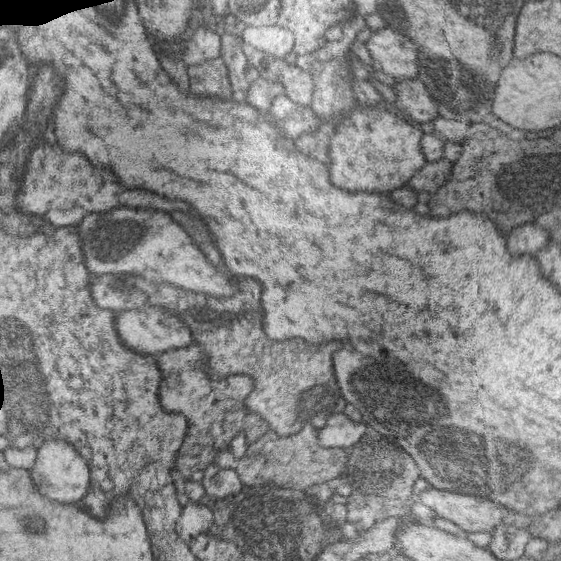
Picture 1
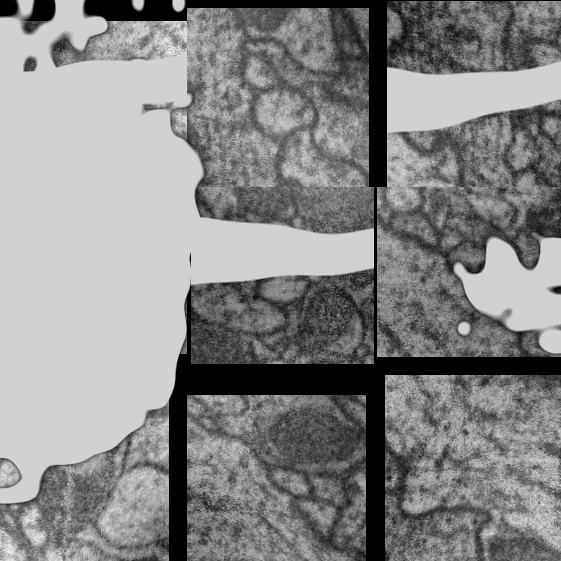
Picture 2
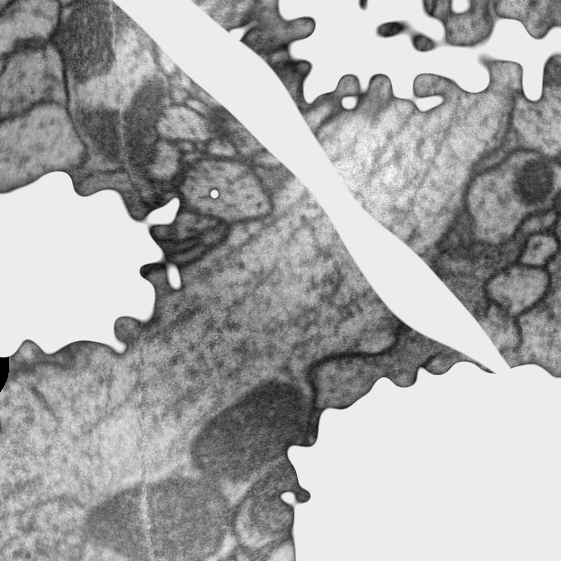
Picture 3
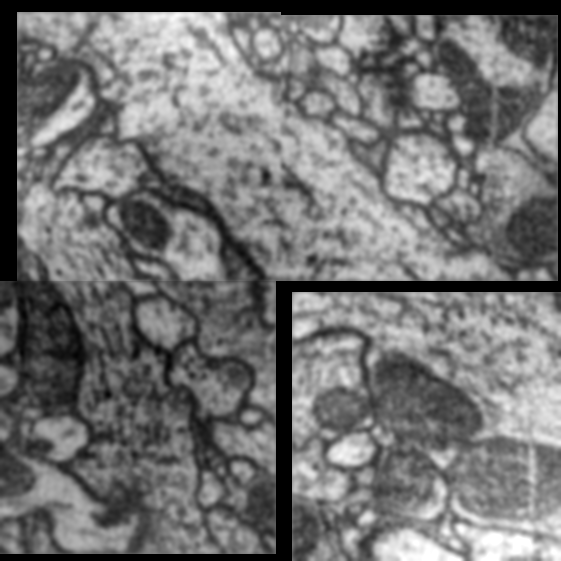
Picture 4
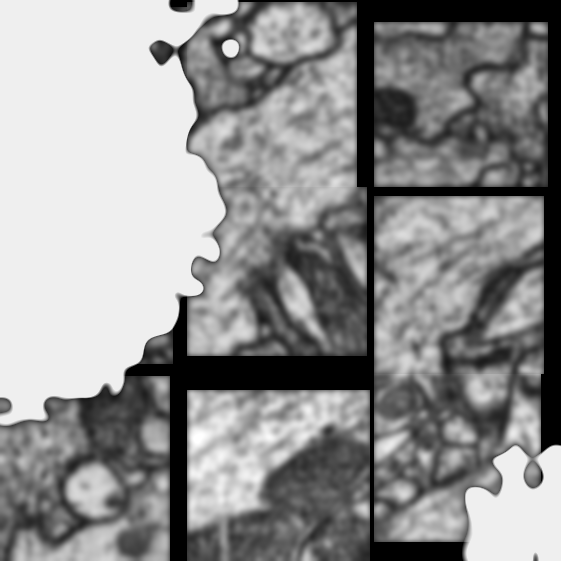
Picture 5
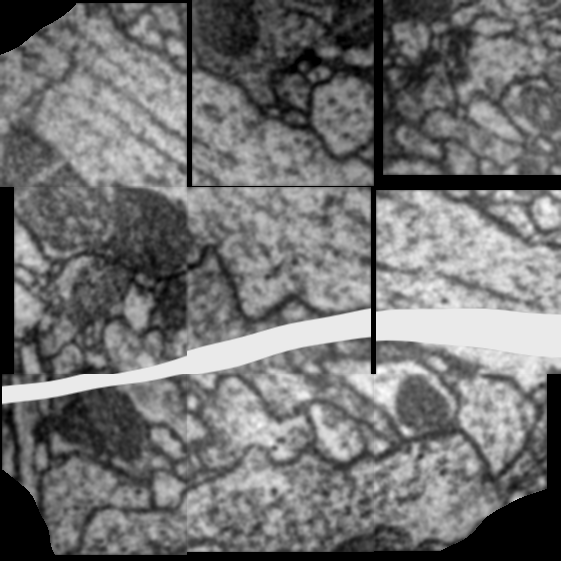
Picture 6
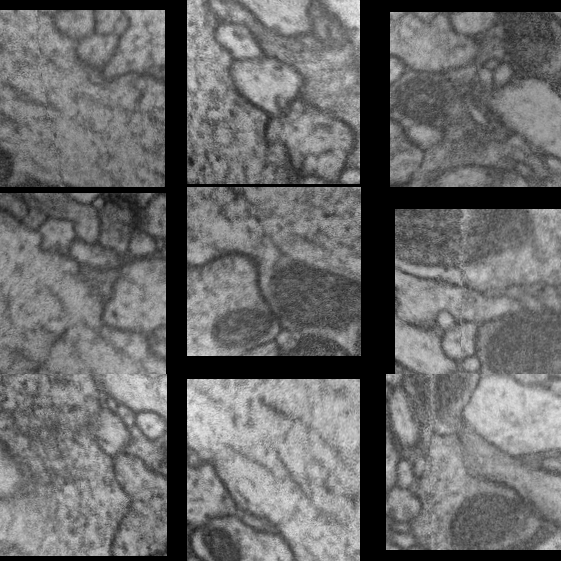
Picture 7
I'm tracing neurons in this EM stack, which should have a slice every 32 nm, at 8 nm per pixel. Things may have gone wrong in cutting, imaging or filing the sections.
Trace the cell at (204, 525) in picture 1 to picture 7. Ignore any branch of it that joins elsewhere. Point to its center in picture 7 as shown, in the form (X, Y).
(108, 429)

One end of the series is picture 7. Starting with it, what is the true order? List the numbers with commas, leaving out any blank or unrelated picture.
7, 3, 4, 2, 6, 5, 1

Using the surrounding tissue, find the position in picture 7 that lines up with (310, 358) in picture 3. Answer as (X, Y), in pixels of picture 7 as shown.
(257, 249)

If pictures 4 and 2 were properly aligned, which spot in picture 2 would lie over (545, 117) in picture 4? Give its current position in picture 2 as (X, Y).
(117, 504)

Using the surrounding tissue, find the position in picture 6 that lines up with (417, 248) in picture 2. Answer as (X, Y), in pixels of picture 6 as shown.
(494, 221)

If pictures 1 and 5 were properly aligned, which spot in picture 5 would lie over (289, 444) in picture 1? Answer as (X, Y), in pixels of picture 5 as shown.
(419, 151)

